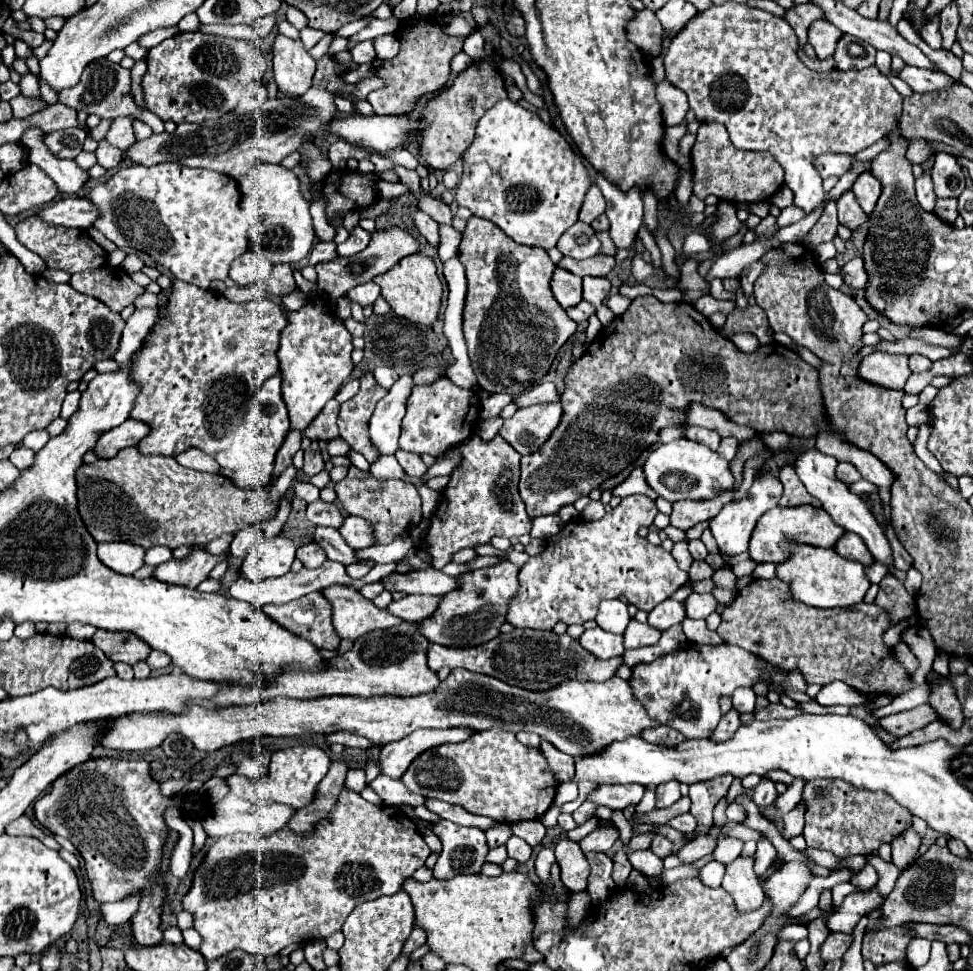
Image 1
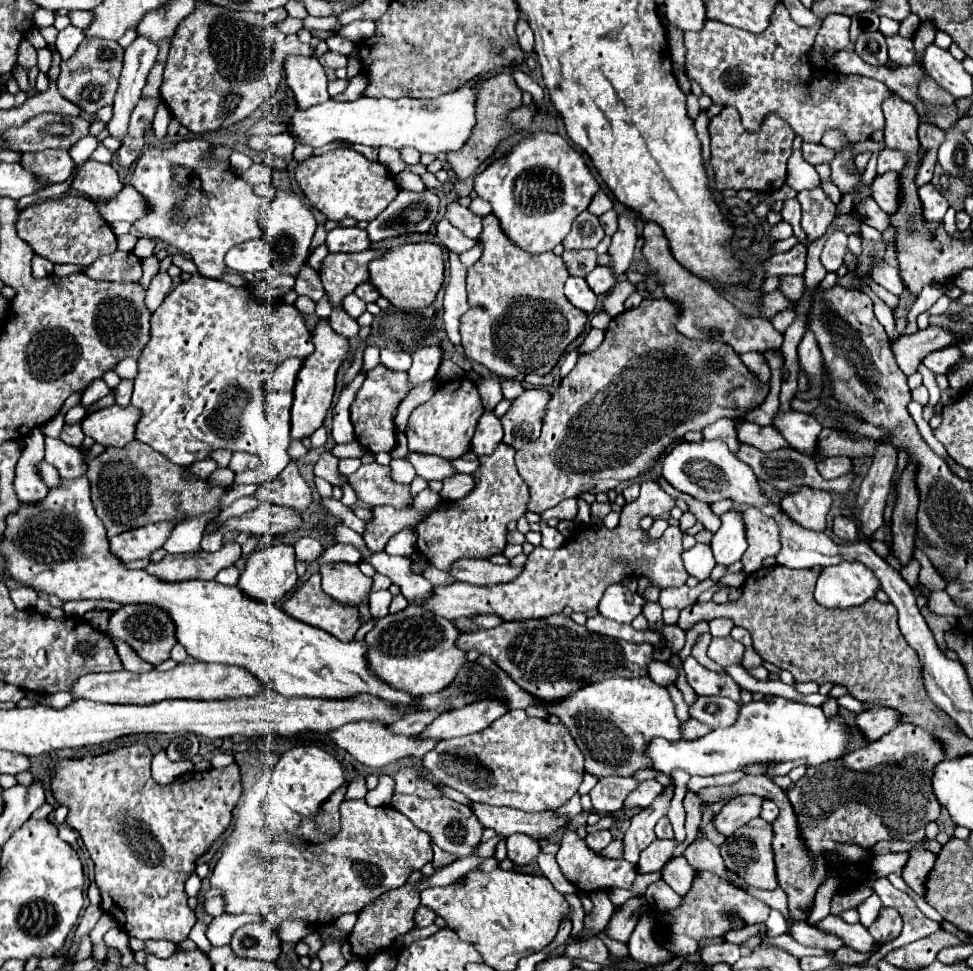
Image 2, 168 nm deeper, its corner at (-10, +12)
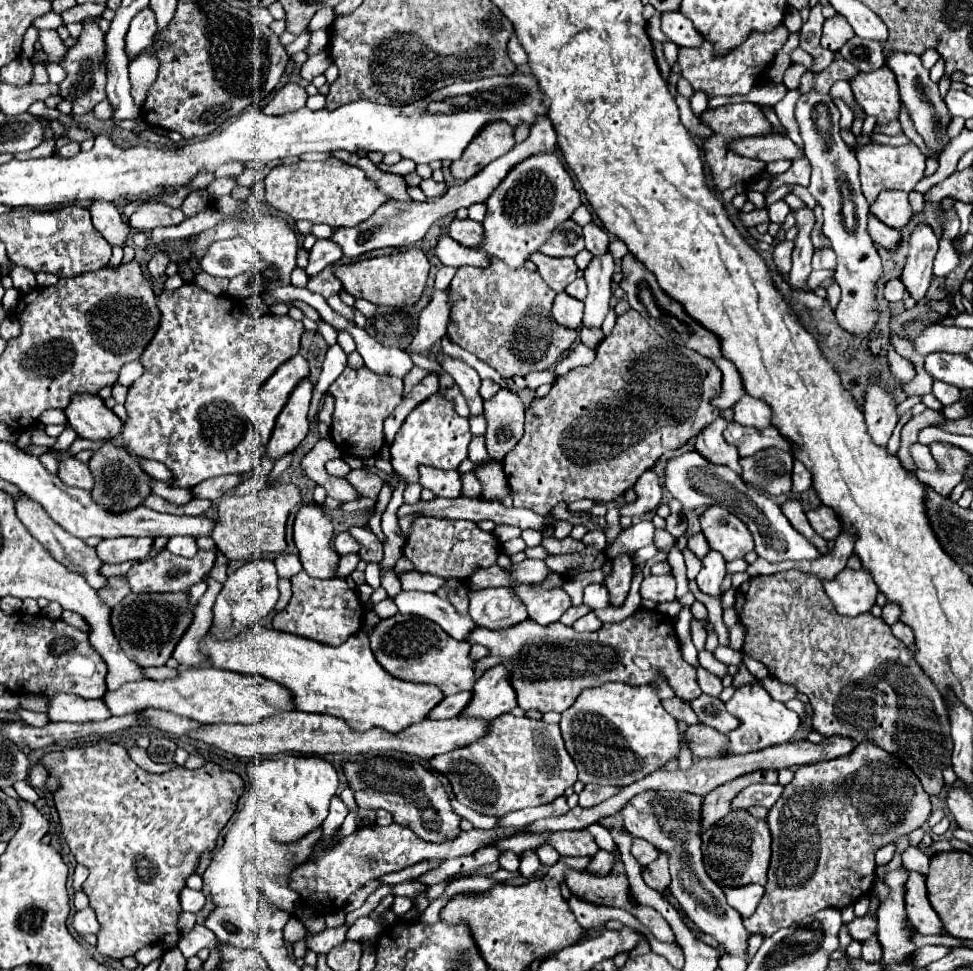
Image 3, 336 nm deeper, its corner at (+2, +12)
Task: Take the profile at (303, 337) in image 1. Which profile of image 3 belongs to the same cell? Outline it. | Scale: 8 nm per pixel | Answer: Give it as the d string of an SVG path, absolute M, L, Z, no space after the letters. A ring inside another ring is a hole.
M305 379L291 393L287 405L283 407L283 411L277 417L271 439L265 445L265 455L269 459L273 459L273 461L281 459L283 455L295 451L299 447L299 443L305 439L305 435L309 431L307 411L309 411L311 391L313 391L313 385L309 379Z

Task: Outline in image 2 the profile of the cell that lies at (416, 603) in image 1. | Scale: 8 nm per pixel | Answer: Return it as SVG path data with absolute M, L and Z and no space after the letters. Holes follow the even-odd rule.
M643 481L641 495L623 505L621 519L615 529L607 529L605 525L587 525L579 527L573 537L555 551L547 551L541 545L535 547L527 555L521 575L511 583L501 583L495 587L477 587L469 583L437 585L421 603L421 609L433 611L435 615L451 621L475 613L497 613L505 621L543 619L547 615L561 613L567 605L579 613L595 609L605 589L613 583L621 583L625 577L647 577L649 585L659 589L681 587L691 575L681 559L683 533L680 528L669 526L659 539L651 539L647 531L639 527L641 517L659 517L669 513L673 507L675 501L655 481Z

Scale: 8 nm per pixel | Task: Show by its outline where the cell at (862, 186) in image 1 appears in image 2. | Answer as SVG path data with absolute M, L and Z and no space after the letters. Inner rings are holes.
M895 171L877 175L871 183L871 197L885 213L895 213L899 199L899 175Z

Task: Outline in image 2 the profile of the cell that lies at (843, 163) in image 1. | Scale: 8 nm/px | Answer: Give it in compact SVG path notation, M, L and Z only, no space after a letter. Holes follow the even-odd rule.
M803 143L803 159L811 165L821 165L821 163L831 163L835 159L835 149L829 149L825 145L811 145Z

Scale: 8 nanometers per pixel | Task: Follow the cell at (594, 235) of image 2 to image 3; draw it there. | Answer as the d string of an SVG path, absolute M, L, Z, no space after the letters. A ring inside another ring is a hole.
M571 219L563 221L559 227L553 229L539 251L547 257L575 257L579 251L583 251L581 227L575 225Z

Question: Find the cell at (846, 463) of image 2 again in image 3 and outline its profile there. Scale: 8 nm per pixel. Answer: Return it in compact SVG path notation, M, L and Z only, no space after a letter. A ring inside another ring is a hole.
M795 461L791 479L793 479L793 487L791 487L793 493L801 493L801 491L807 491L811 487L811 475L807 473L807 467L801 461Z

